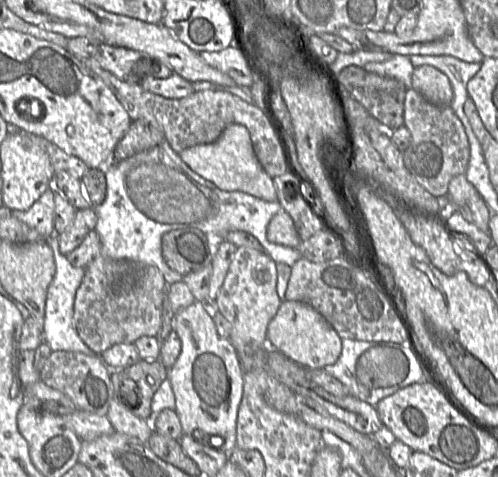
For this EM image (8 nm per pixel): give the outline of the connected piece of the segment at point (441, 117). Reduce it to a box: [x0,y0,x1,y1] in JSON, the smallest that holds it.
[402,88,470,197]

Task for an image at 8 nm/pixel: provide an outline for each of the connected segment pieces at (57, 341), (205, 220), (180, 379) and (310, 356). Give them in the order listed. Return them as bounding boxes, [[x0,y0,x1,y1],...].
[[43,233,96,356],[94,145,301,285],[168,301,244,454],[267,301,342,369]]

